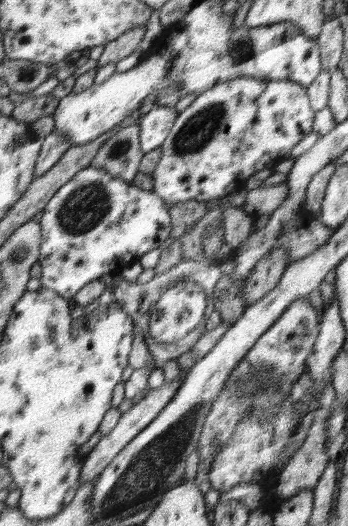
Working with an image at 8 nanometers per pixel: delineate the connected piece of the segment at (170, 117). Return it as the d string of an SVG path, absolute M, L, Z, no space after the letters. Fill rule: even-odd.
M156 104L143 117L141 123L141 139L143 151L148 154L159 149L168 140L172 129L178 120L179 112L176 108Z

